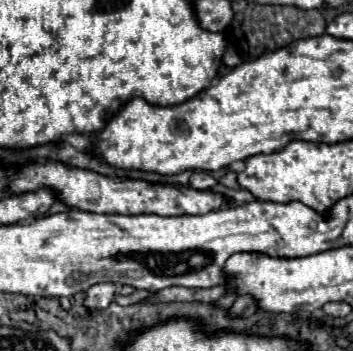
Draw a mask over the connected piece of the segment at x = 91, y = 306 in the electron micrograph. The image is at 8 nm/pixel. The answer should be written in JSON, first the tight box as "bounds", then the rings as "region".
{"bounds":[84,283,116,311],"region":[[[112,283],[92,285],[86,291],[86,299],[84,299],[86,311],[104,311],[108,307],[108,303],[112,303],[114,293],[116,293],[116,287]]]}

